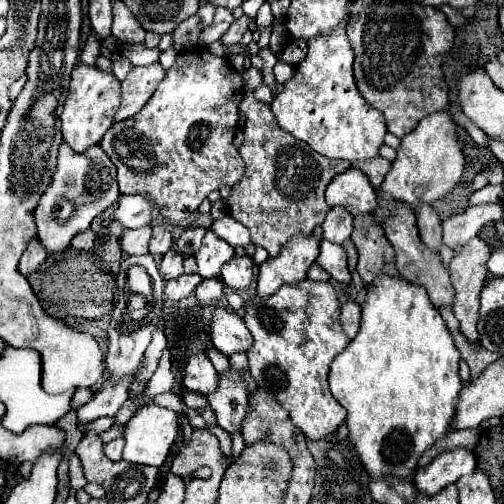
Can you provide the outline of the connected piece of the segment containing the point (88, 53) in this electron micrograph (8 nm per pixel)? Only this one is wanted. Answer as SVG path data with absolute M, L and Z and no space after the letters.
M91 32L85 46L83 46L83 50L81 50L81 62L95 64L95 58L99 56L99 52L101 52L101 40L97 40L95 32Z

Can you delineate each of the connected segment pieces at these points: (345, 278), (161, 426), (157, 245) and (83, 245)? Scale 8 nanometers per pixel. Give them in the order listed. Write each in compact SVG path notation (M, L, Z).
M323 238L321 240L321 252L319 252L319 258L315 262L319 266L323 266L337 282L343 282L347 286L351 284L351 274L349 274L349 268L347 268L347 256L345 256L345 252L339 244L327 242Z
M143 406L129 422L127 430L123 434L125 438L125 450L123 450L123 460L133 462L133 464L147 464L159 468L165 458L171 452L171 446L175 444L179 434L179 424L177 424L177 414L173 410L161 408L161 406Z
M161 226L152 228L152 237L149 242L149 251L151 254L164 255L174 244L172 235Z
M85 230L85 232L81 232L81 234L77 234L75 238L73 238L73 242L71 242L71 246L73 248L77 248L77 250L91 250L93 246L95 246L95 232L93 230Z

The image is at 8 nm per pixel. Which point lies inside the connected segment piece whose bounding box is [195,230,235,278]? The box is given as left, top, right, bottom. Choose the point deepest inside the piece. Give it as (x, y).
(213, 253)

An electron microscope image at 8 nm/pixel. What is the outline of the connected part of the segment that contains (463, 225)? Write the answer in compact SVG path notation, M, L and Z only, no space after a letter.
M499 204L471 206L463 214L457 214L443 222L443 242L449 248L455 248L455 246L471 240L473 236L477 236L481 226L501 220L501 214L503 212L501 212Z

